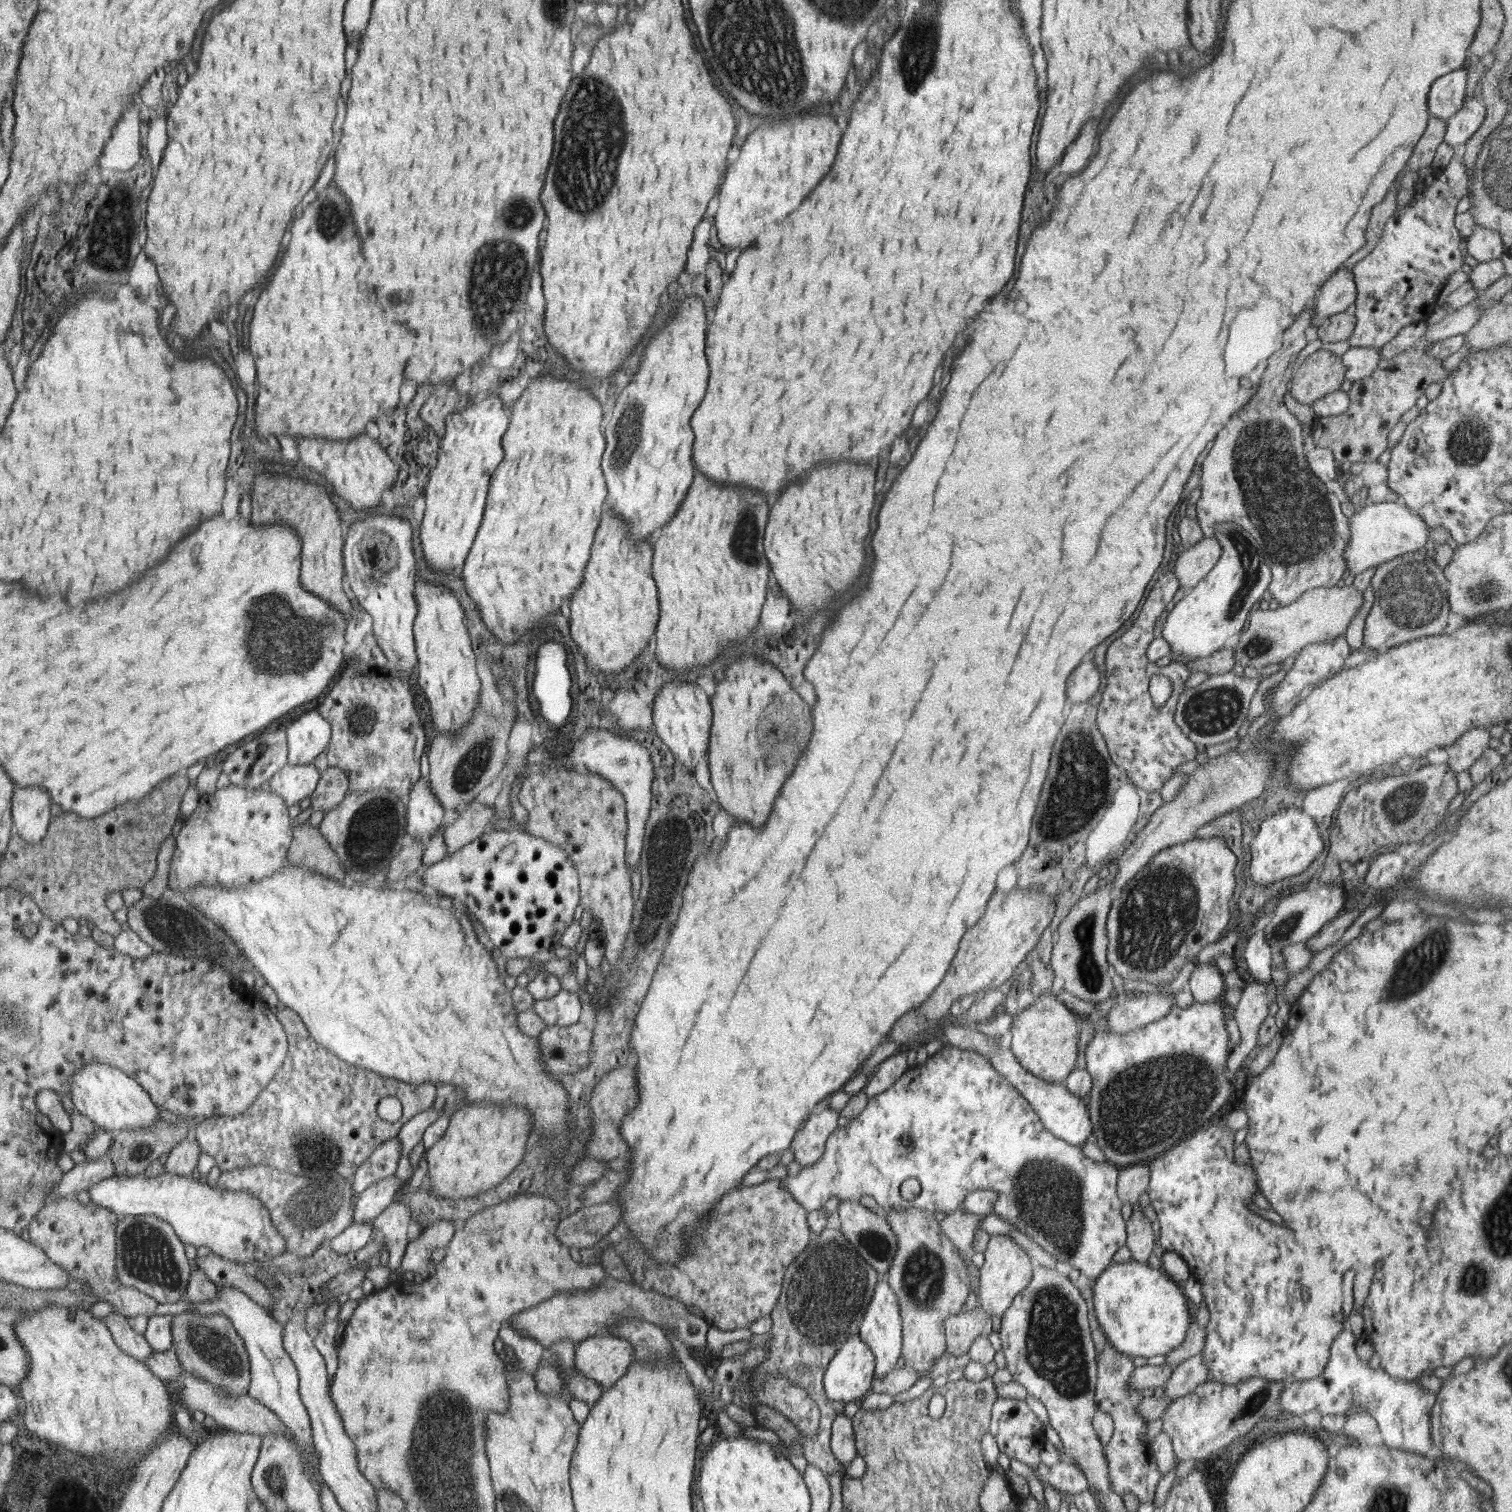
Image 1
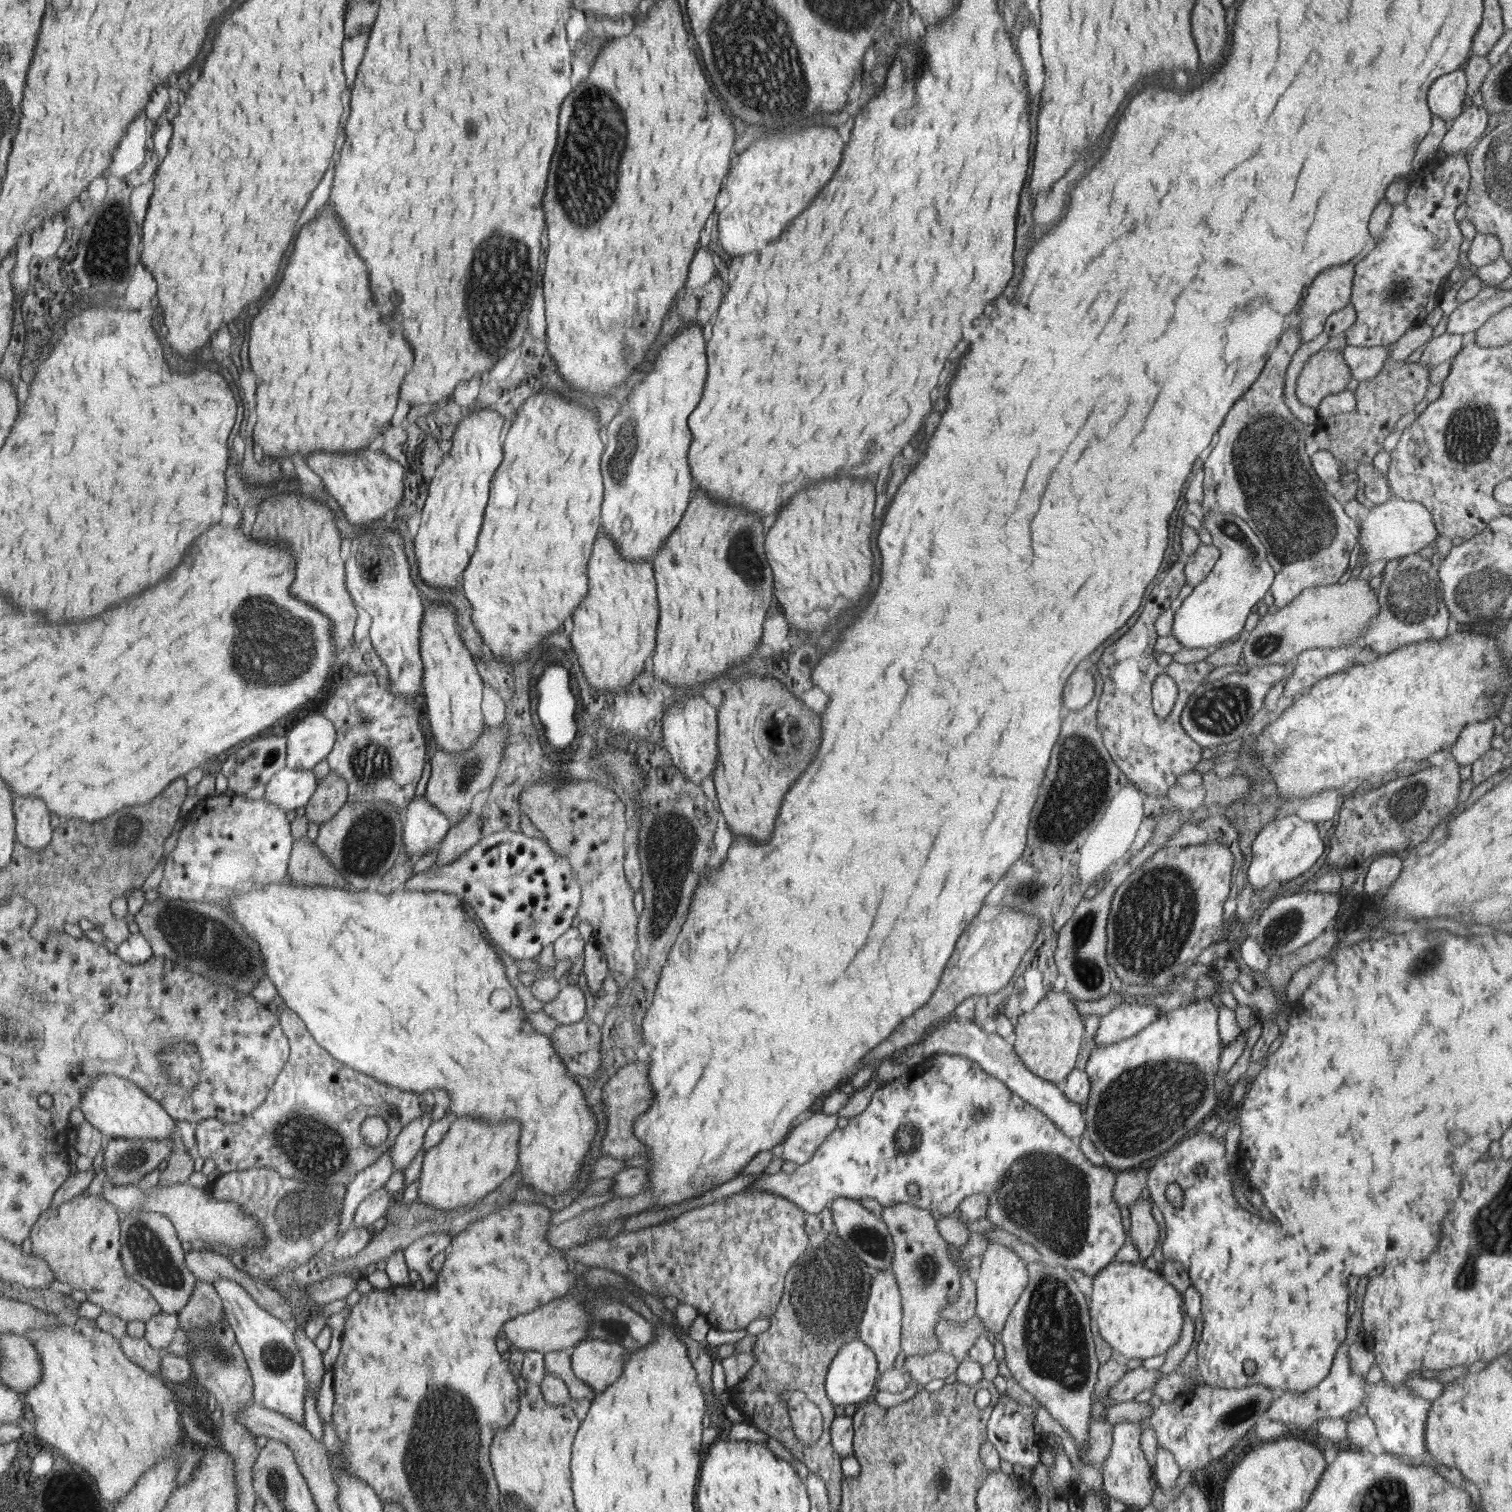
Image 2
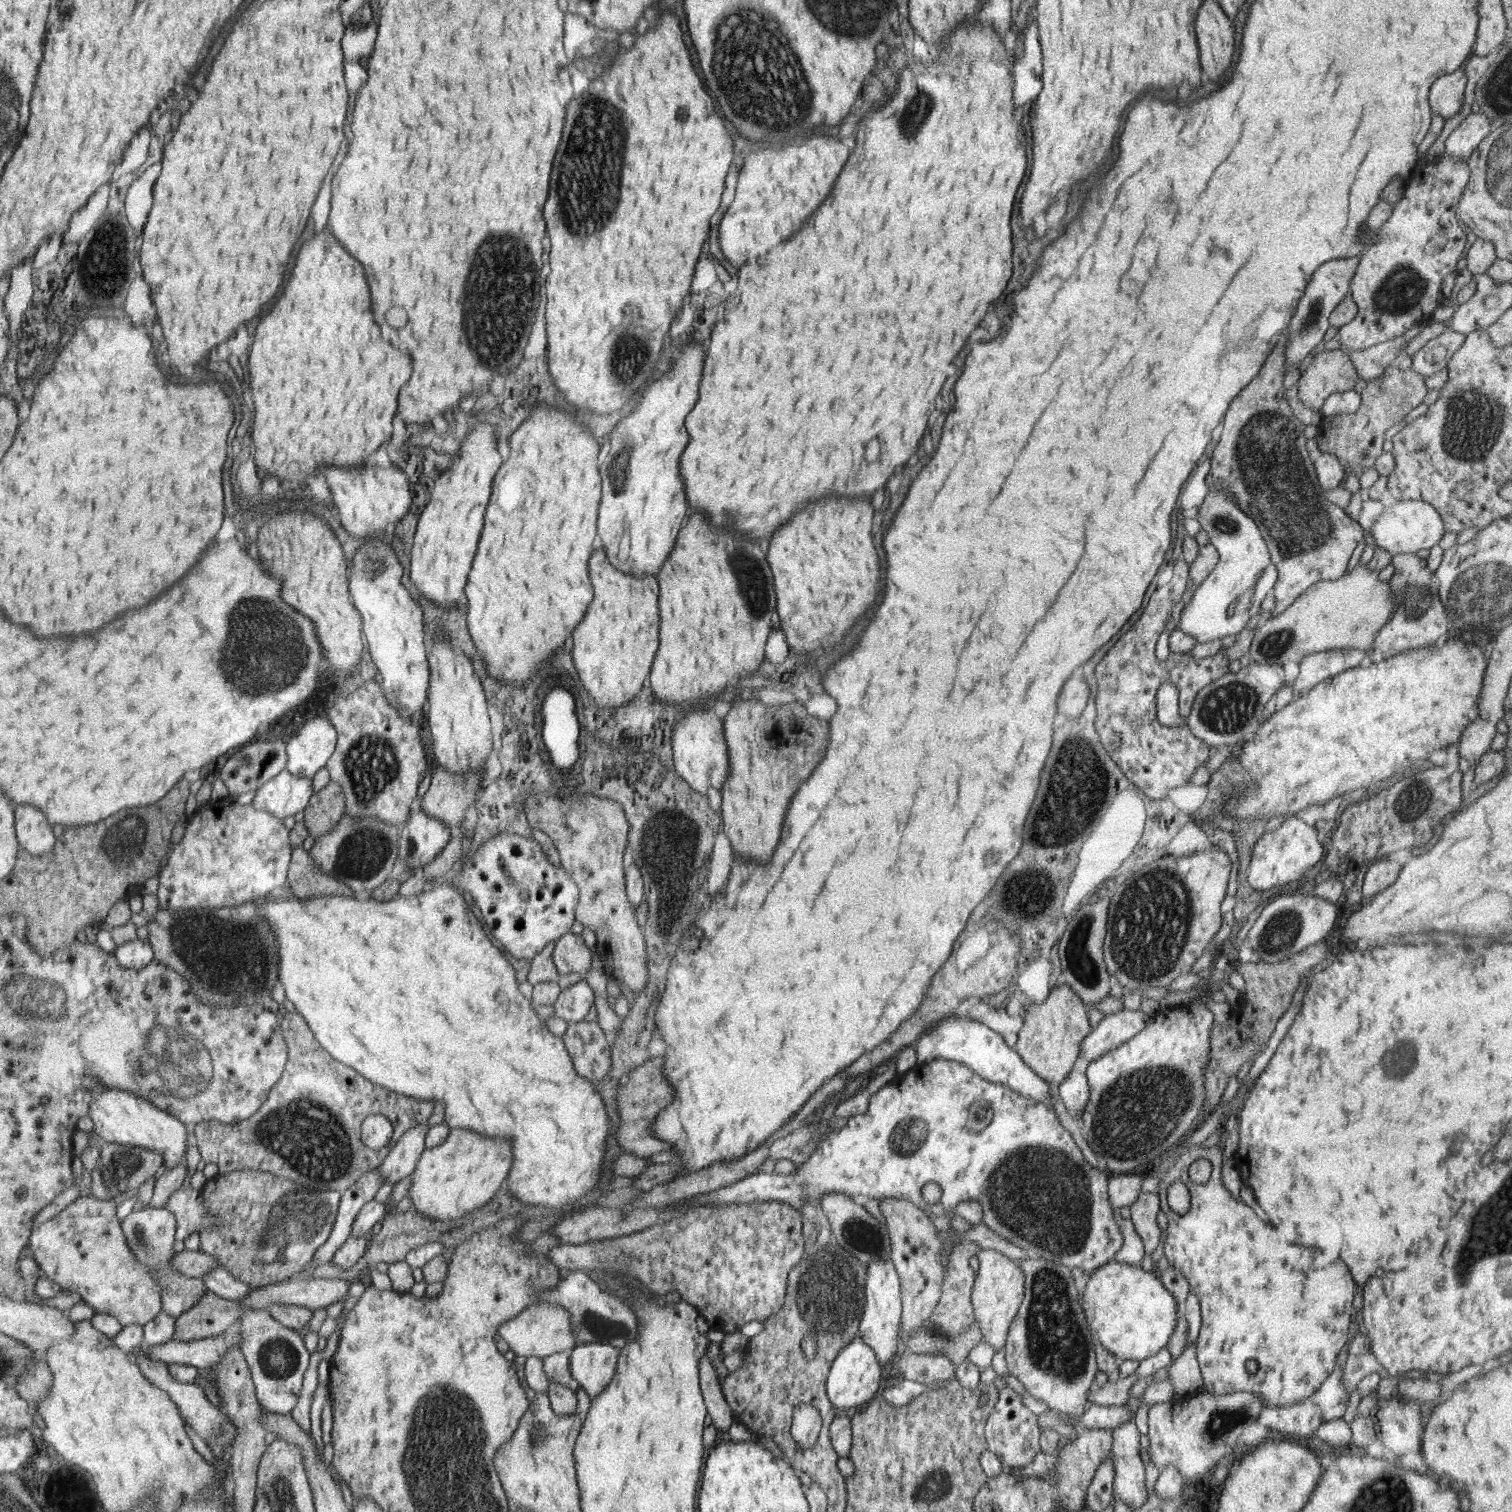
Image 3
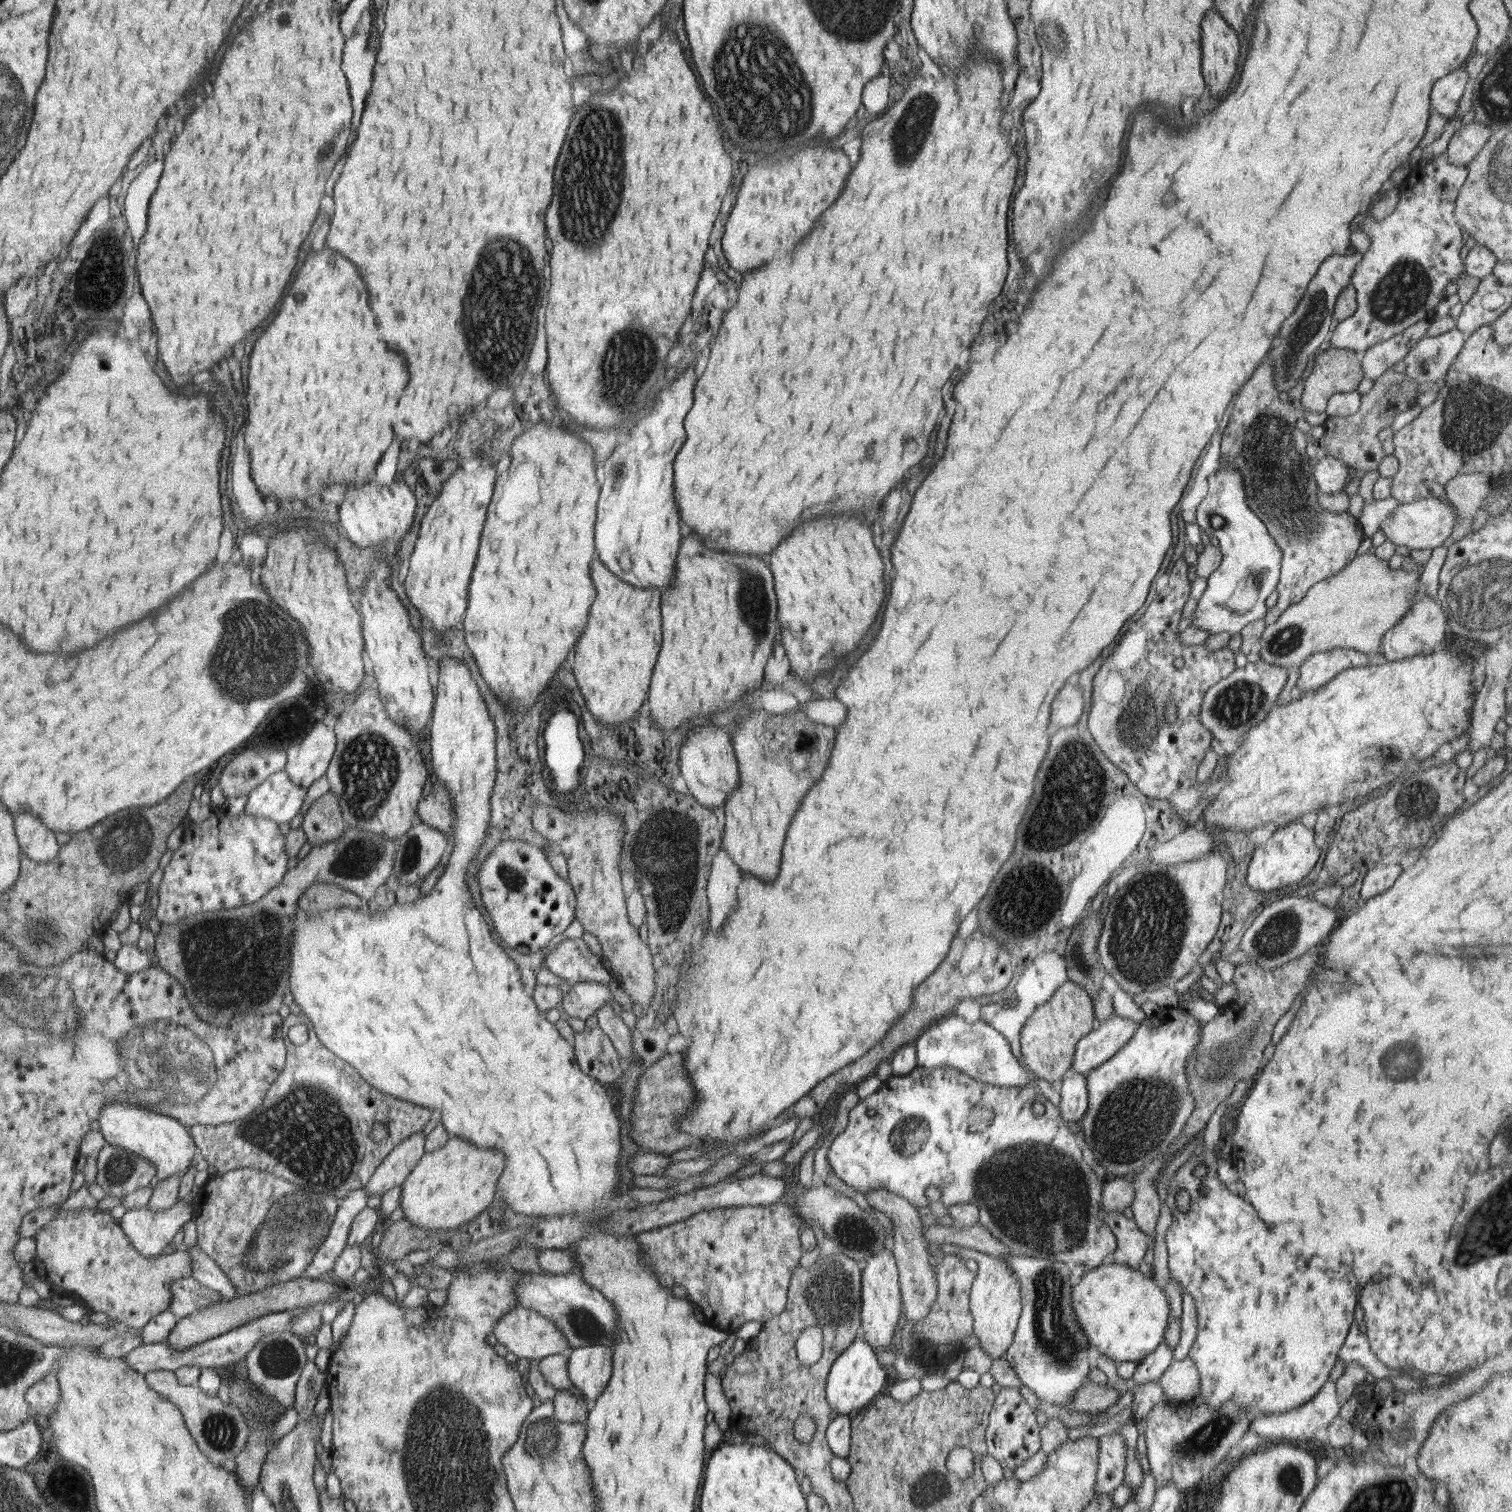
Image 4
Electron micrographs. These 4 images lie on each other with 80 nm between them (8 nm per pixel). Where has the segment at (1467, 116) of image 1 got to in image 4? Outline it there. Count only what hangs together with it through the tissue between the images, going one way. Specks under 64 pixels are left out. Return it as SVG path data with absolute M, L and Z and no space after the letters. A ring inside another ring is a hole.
M1475 121L1460 127L1444 152L1447 161L1454 166L1467 166L1478 156L1492 132L1494 131L1490 127Z

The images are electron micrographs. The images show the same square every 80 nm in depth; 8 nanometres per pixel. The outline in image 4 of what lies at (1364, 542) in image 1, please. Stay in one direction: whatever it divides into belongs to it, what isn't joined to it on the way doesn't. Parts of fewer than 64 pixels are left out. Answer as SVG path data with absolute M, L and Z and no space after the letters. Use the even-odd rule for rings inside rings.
M1428 497L1408 504L1400 503L1388 520L1379 527L1384 536L1392 541L1396 546L1408 546L1411 549L1424 550L1426 548L1436 548L1448 540L1454 526L1457 523L1457 508L1442 499Z

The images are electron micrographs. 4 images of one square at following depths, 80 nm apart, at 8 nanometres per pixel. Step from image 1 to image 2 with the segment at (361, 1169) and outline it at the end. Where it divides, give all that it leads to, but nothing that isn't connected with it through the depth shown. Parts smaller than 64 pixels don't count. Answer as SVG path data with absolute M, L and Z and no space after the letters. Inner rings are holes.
M391 1150L384 1152L379 1159L354 1177L347 1186L342 1201L342 1224L338 1228L337 1238L346 1234L353 1228L354 1214L356 1214L361 1202L370 1197L373 1192L385 1186L386 1181L394 1172Z

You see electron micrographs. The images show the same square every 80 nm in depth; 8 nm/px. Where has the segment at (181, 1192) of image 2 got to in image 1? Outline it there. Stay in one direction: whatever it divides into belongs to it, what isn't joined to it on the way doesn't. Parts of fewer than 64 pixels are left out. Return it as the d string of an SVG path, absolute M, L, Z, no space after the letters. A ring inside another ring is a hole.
M164 1172L158 1177L148 1178L143 1174L136 1176L119 1176L114 1174L89 1188L92 1205L104 1206L116 1215L155 1216L168 1222L183 1245L192 1245L198 1249L209 1247L213 1255L244 1264L246 1262L268 1262L272 1258L287 1252L288 1243L278 1228L274 1227L273 1216L266 1209L266 1204L247 1191L234 1191L220 1187L210 1187L200 1183L197 1177L182 1176Z

